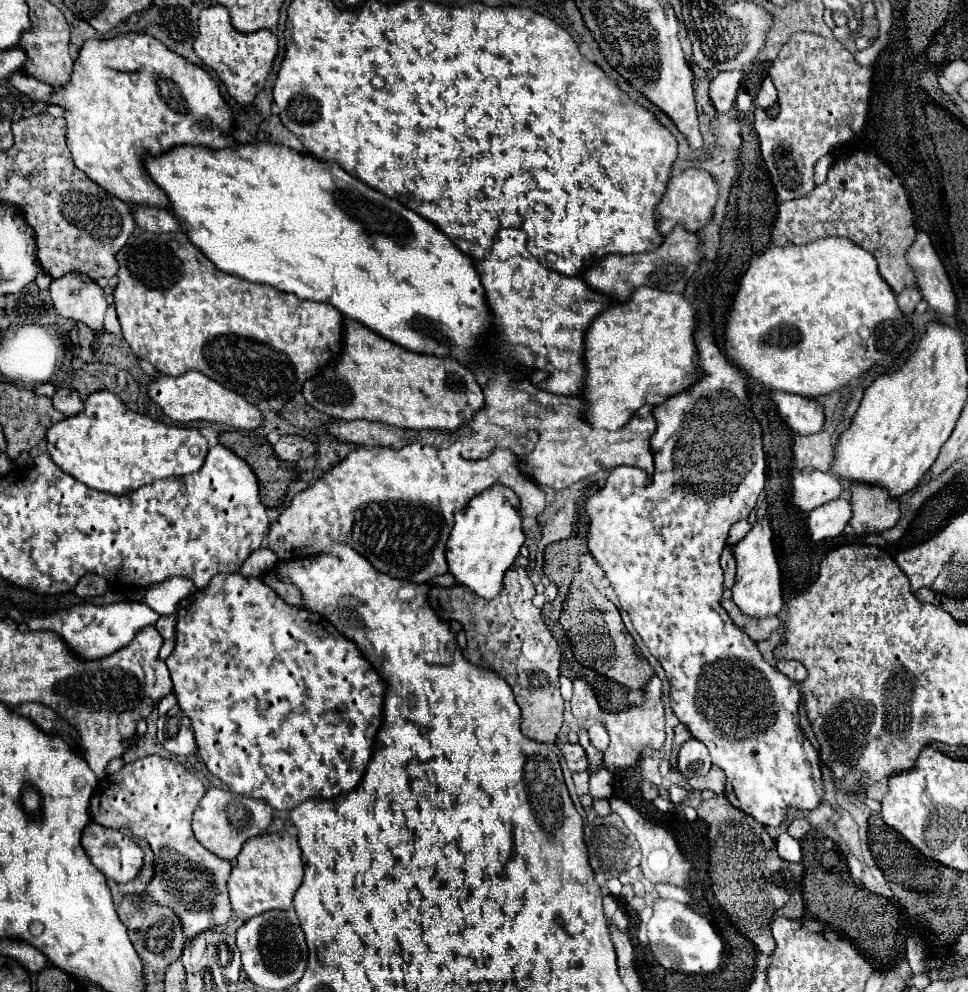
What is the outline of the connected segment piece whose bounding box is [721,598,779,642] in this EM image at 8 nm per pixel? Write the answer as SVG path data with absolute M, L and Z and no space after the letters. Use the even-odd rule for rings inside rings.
M723 598L723 600L721 600L721 606L723 606L725 612L729 614L729 618L735 622L735 626L741 628L741 630L745 630L755 642L769 638L771 632L779 628L779 618L777 618L777 616L767 616L767 618L747 616L747 614L743 614L743 612L737 608L737 604L735 604L731 598Z

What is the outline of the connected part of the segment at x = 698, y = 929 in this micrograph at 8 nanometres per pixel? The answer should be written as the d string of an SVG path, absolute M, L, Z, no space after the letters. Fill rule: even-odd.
M655 900L653 918L647 924L651 950L657 962L675 972L685 974L711 974L721 966L723 956L723 940L717 934L715 926L701 914L693 912L689 906L675 900Z

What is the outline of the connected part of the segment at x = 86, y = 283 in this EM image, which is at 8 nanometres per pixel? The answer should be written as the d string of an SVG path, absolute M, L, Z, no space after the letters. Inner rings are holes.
M69 274L61 280L53 280L49 288L57 316L73 322L83 322L95 334L105 330L107 302L103 298L101 286L97 286L87 276Z

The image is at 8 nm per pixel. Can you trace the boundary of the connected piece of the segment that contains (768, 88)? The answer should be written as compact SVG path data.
M765 78L761 84L761 90L757 92L757 98L754 100L755 104L761 108L769 108L777 102L777 90L771 82L771 78Z

